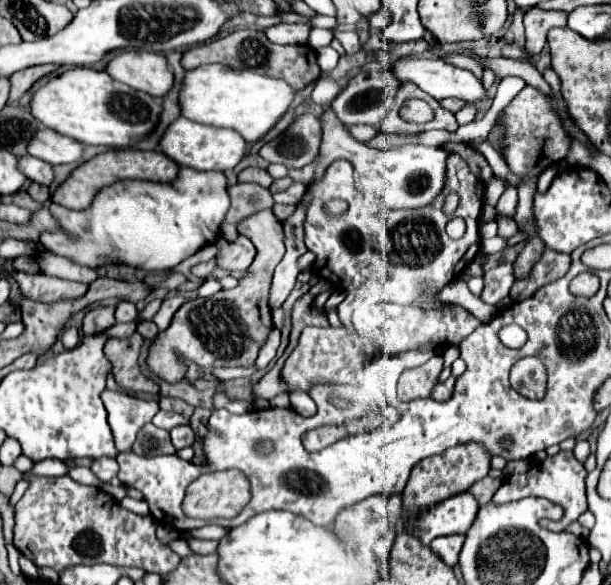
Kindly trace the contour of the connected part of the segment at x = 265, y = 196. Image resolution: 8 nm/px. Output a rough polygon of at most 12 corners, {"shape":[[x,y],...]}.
{"shape":[[259,184],[229,188],[231,206],[221,234],[235,240],[237,224],[273,208],[271,192]]}

